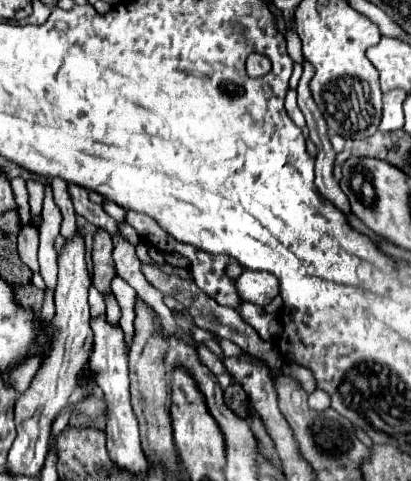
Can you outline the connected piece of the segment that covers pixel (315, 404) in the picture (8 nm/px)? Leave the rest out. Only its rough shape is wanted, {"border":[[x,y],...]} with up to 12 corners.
{"border":[[314,390],[308,404],[314,410],[326,410],[330,396],[322,390]]}

